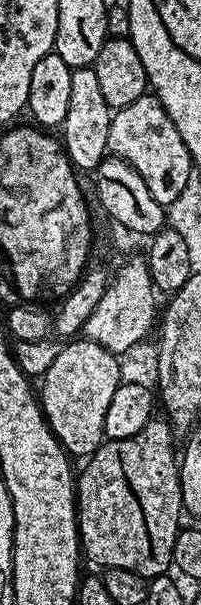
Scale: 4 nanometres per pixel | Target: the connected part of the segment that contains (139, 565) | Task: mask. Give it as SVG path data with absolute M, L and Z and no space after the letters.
M153 419L146 423L146 427L142 427L142 431L138 431L138 435L130 435L130 439L118 439L117 441L105 440L91 457L87 458L84 470L79 470L78 484L76 485L76 503L78 506L78 528L80 530L80 543L82 553L85 558L88 557L94 564L100 565L104 569L125 569L126 571L134 571L138 575L142 575L145 579L153 579L158 576L167 574L173 568L172 552L174 551L174 543L177 535L180 534L182 522L180 515L184 508L182 501L182 491L180 490L180 467L178 464L178 449L172 446L172 436L174 430L167 420Z

